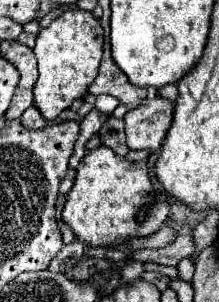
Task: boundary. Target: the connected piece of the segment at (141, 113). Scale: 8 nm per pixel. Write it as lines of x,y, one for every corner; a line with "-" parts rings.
155,97
145,99
133,111
125,115
125,133
129,149
155,151
161,147
169,127
173,123
173,103

